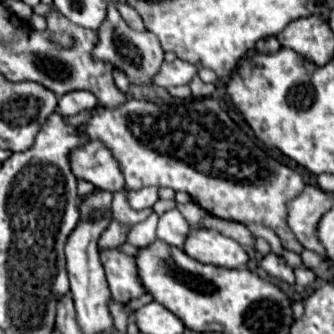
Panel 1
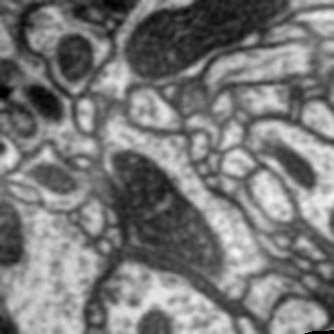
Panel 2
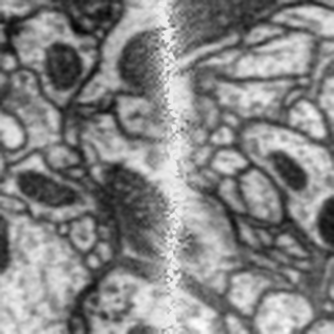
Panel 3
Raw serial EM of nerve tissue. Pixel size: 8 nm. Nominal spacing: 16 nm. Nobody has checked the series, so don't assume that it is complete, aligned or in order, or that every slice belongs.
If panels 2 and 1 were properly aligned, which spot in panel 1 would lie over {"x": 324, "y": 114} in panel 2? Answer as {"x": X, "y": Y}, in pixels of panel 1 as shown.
{"x": 156, "y": 327}

